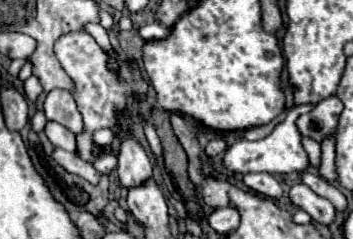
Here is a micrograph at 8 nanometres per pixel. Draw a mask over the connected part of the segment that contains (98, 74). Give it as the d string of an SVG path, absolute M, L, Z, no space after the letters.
M68 33L68 35L62 35L56 41L54 53L56 53L60 65L64 67L64 71L74 81L74 99L76 99L78 111L84 117L84 133L76 137L76 141L78 141L78 155L84 161L90 163L96 157L96 153L100 151L100 147L96 147L94 141L92 141L92 133L96 129L114 127L116 125L114 113L116 113L116 109L126 109L126 97L128 97L128 93L144 95L148 85L138 75L134 63L128 63L128 65L120 63L120 79L118 79L106 67L106 53L98 47L98 43L88 33Z

